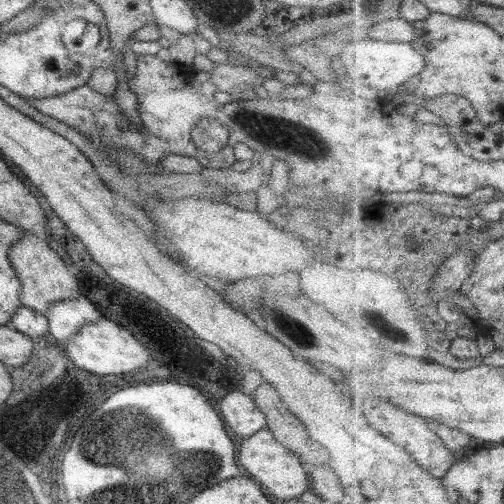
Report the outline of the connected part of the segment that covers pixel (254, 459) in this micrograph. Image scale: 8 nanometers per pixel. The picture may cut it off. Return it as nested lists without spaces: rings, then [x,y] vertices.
[[[267,428],[244,438],[237,452],[237,461],[242,464],[242,472],[246,468],[246,474],[250,474],[258,484],[262,484],[276,498],[282,498],[284,501],[299,498],[306,490],[310,490],[311,476],[307,466],[302,464],[296,453],[280,444]]]

